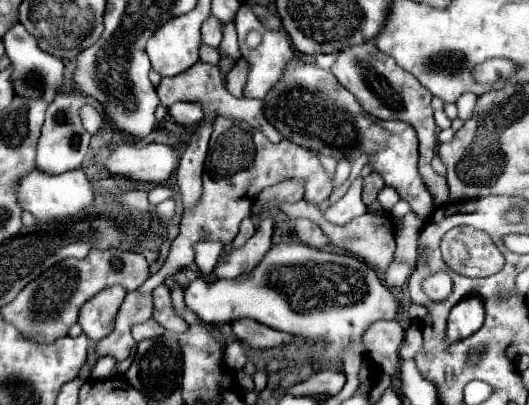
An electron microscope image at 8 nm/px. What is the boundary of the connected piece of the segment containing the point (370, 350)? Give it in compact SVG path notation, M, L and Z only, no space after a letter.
M375 321L363 333L365 355L375 361L387 375L397 375L399 345L405 331L397 321Z

